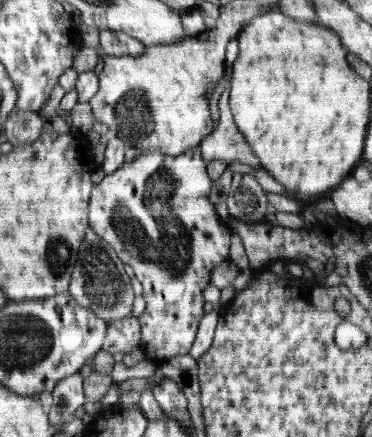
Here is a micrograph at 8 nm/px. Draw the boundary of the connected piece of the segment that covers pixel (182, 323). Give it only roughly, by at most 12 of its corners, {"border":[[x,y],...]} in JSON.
{"border":[[202,147],[95,184],[142,286],[139,350],[190,353],[231,233]]}

